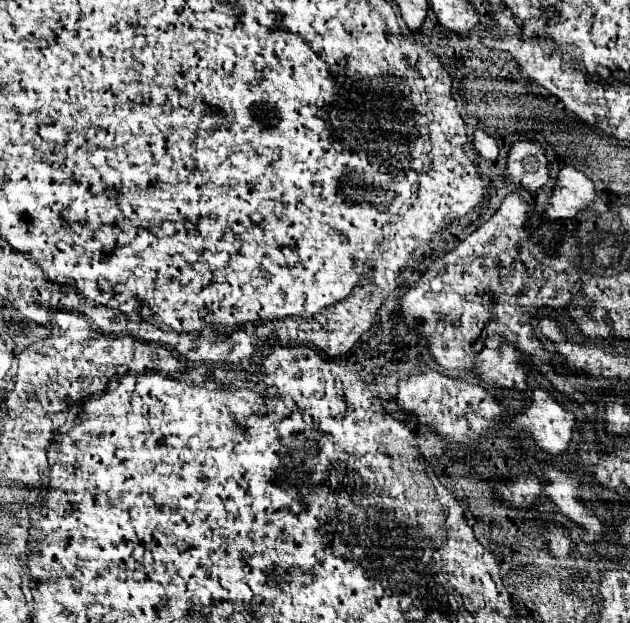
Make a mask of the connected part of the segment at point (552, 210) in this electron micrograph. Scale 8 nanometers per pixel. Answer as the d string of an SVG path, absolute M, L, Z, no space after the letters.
M563 166L557 184L551 190L551 200L545 210L545 218L549 220L565 220L575 218L581 210L589 208L597 198L597 190L591 178L587 178L575 166Z

